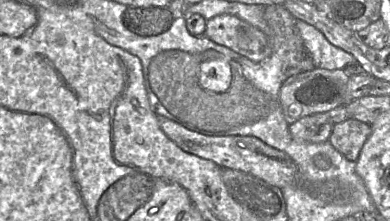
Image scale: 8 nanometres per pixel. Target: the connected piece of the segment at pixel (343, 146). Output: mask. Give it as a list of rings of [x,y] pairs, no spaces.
[[[349,118],[333,125],[328,141],[346,159],[356,162],[371,132],[370,124]]]

